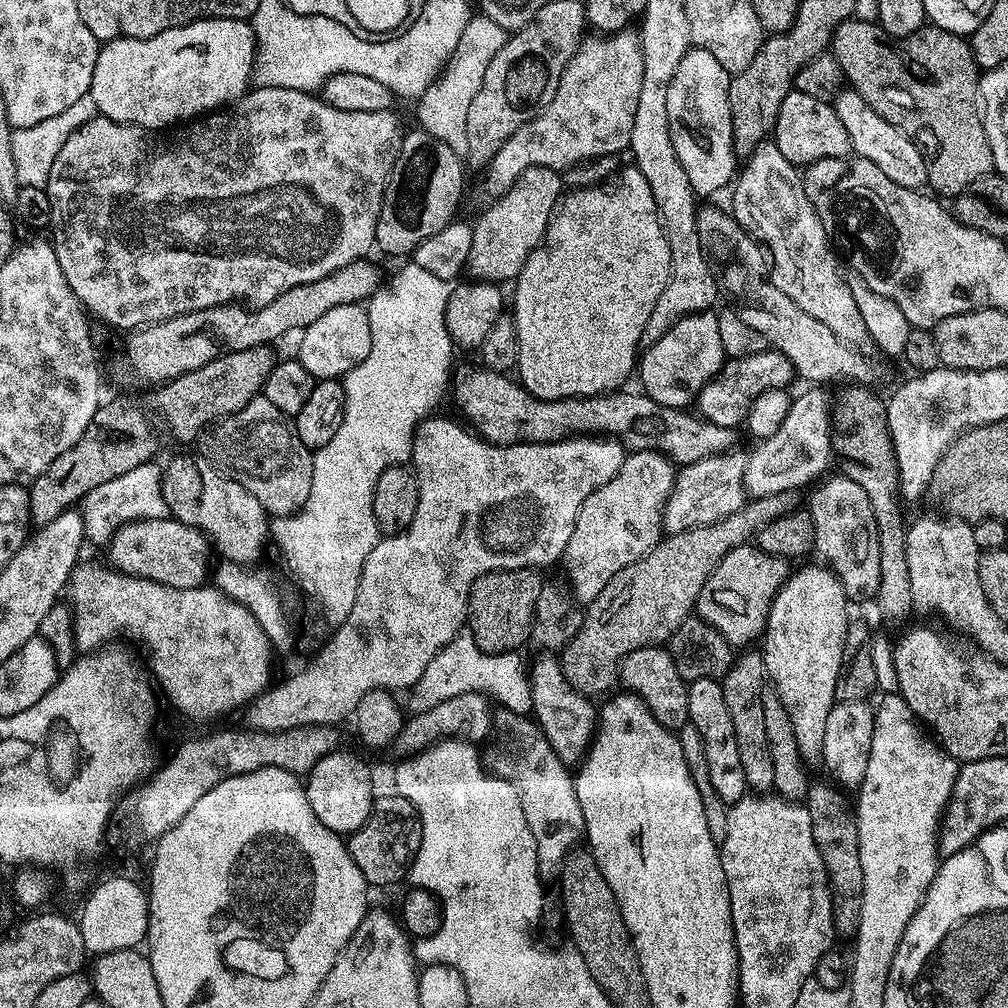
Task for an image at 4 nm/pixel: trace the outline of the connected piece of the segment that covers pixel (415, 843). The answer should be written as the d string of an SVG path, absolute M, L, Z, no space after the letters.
M377 795L372 801L372 813L366 822L346 840L348 852L354 858L358 870L362 870L364 881L373 889L396 884L407 877L422 838L418 810L405 796L391 795Z

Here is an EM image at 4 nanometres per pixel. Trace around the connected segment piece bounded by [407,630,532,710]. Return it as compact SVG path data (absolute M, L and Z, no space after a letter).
M461 630L450 643L432 659L427 673L411 689L407 707L423 710L438 706L446 698L454 698L463 692L487 694L500 706L531 705L532 685L529 673L516 652L483 652L472 637L471 631Z

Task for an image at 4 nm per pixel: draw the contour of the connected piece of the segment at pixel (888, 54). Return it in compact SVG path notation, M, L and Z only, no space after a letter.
M850 19L843 20L838 30L834 30L830 53L841 67L843 79L850 85L851 91L859 94L878 114L882 114L886 122L905 130L929 128L932 131L933 138L940 143L940 149L936 157L931 157L928 165L927 187L937 197L960 196L970 182L993 171L992 151L986 138L982 108L978 103L982 69L977 66L971 43L965 37L950 34L950 30L925 26L900 39L886 35L879 23Z

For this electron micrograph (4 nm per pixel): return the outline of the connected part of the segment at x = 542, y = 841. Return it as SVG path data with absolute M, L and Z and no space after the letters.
M519 711L495 713L490 739L482 748L482 763L493 777L510 782L518 790L526 826L530 826L537 843L540 871L548 874L551 868L559 869L565 857L577 847L575 844L585 839L584 815L569 765L558 758L539 724L516 712Z

